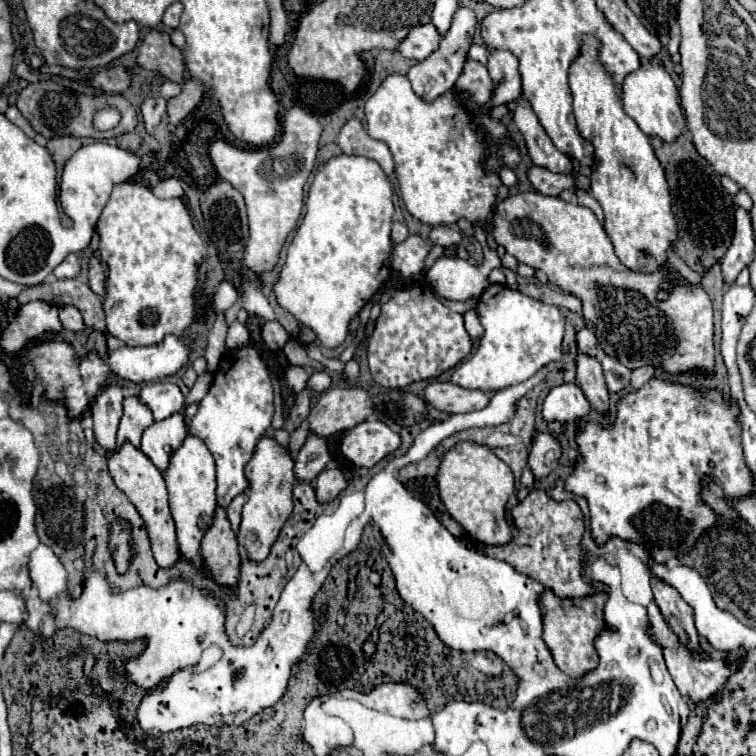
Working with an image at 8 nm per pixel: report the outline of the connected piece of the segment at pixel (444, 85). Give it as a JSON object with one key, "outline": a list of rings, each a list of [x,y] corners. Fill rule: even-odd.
{"outline":[[[460,3],[458,11],[456,11],[456,15],[454,15],[452,27],[450,27],[450,31],[442,37],[440,47],[438,47],[430,57],[426,57],[424,61],[412,65],[410,71],[408,71],[408,79],[410,79],[410,83],[412,83],[412,89],[414,89],[420,97],[432,101],[432,99],[440,97],[442,93],[446,93],[446,91],[456,83],[456,79],[460,77],[462,65],[464,65],[464,61],[466,61],[468,47],[472,45],[472,37],[474,37],[476,25],[478,25],[478,19],[476,19],[474,9],[470,9],[466,3]]]}

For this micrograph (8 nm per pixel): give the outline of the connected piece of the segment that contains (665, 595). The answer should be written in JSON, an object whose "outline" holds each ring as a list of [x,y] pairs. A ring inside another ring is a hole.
{"outline":[[[648,569],[650,573],[650,585],[654,591],[654,599],[664,615],[664,619],[670,623],[672,631],[678,635],[680,643],[688,647],[690,651],[698,651],[698,631],[694,627],[694,615],[688,603],[680,597],[680,593],[670,587],[668,583],[656,579],[656,575]]]}

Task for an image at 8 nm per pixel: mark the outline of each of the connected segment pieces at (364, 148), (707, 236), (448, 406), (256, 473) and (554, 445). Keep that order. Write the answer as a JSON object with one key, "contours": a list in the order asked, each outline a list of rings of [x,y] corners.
{"contours":[[[[350,119],[342,127],[342,131],[338,135],[338,147],[346,155],[364,155],[368,159],[374,159],[384,169],[386,175],[390,175],[394,171],[394,159],[392,159],[388,145],[372,139],[366,133],[366,127],[356,119]]],[[[682,135],[672,143],[664,143],[662,139],[652,137],[652,147],[666,171],[670,195],[676,195],[676,199],[672,199],[672,213],[678,225],[678,239],[674,241],[672,251],[692,271],[706,273],[724,257],[732,243],[732,213],[736,205],[730,193],[720,185],[720,177],[714,177],[716,171],[712,169],[712,165],[698,155],[688,135]]],[[[430,383],[424,391],[424,401],[446,413],[468,413],[484,409],[490,401],[486,391],[468,391],[454,383]]],[[[264,435],[256,443],[254,457],[248,461],[246,479],[250,481],[248,487],[248,501],[242,509],[242,523],[238,531],[238,543],[246,549],[246,557],[254,561],[264,561],[270,553],[272,543],[276,541],[282,525],[286,523],[288,515],[292,513],[292,487],[296,483],[294,477],[294,459],[290,449],[282,447],[274,437]]],[[[538,433],[532,443],[530,457],[528,457],[528,465],[532,467],[534,477],[536,479],[546,477],[558,465],[560,455],[562,455],[562,447],[560,447],[560,441],[556,439],[556,435]]]]}

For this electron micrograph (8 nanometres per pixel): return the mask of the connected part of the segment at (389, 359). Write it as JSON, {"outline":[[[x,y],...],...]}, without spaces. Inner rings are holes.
{"outline":[[[425,284],[399,287],[382,305],[374,333],[368,339],[368,367],[374,383],[386,389],[402,389],[414,381],[434,379],[456,367],[472,349],[464,319],[452,313]]]}

